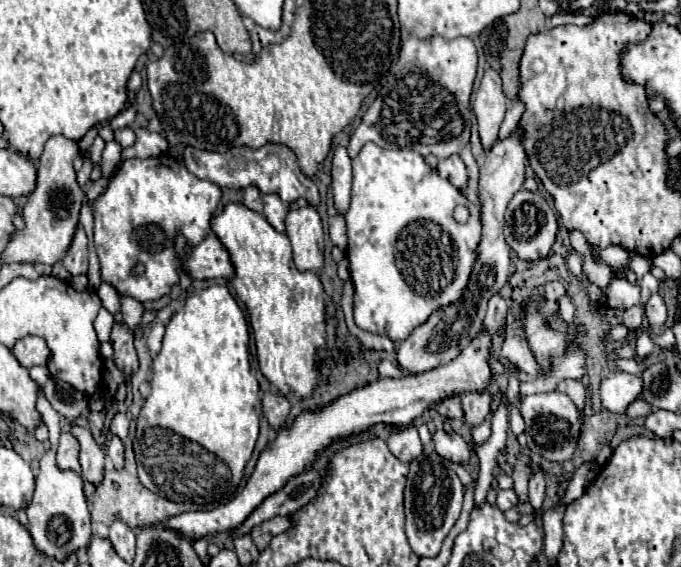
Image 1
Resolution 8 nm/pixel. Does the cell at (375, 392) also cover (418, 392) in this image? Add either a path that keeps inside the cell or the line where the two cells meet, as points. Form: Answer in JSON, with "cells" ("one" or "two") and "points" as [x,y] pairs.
{"cells":"one","points":[[397,393]]}

